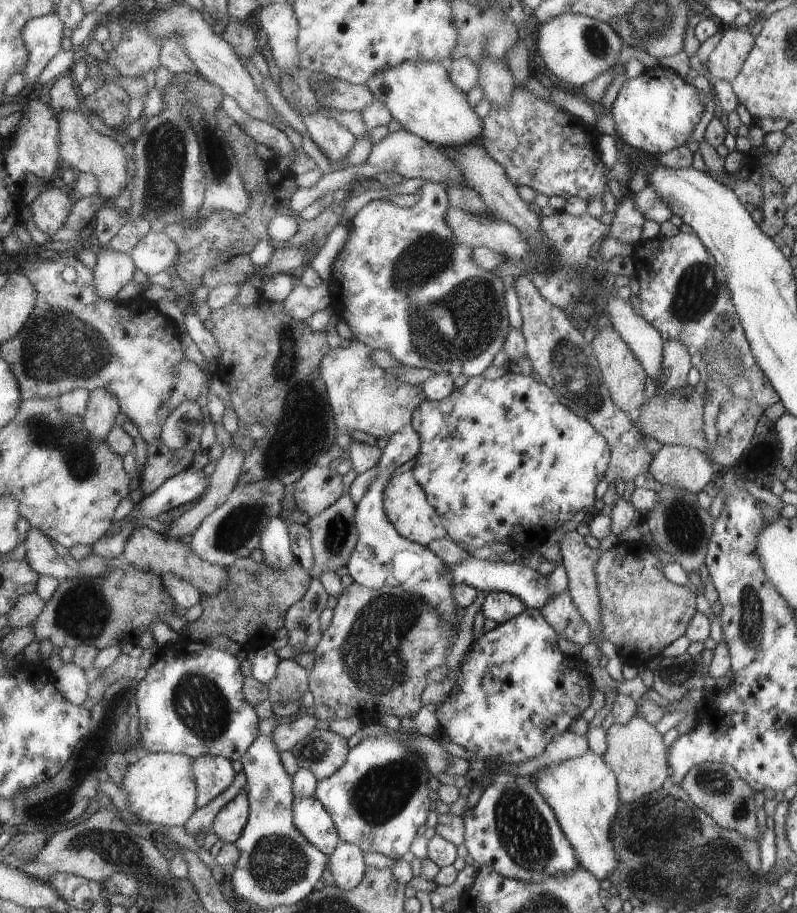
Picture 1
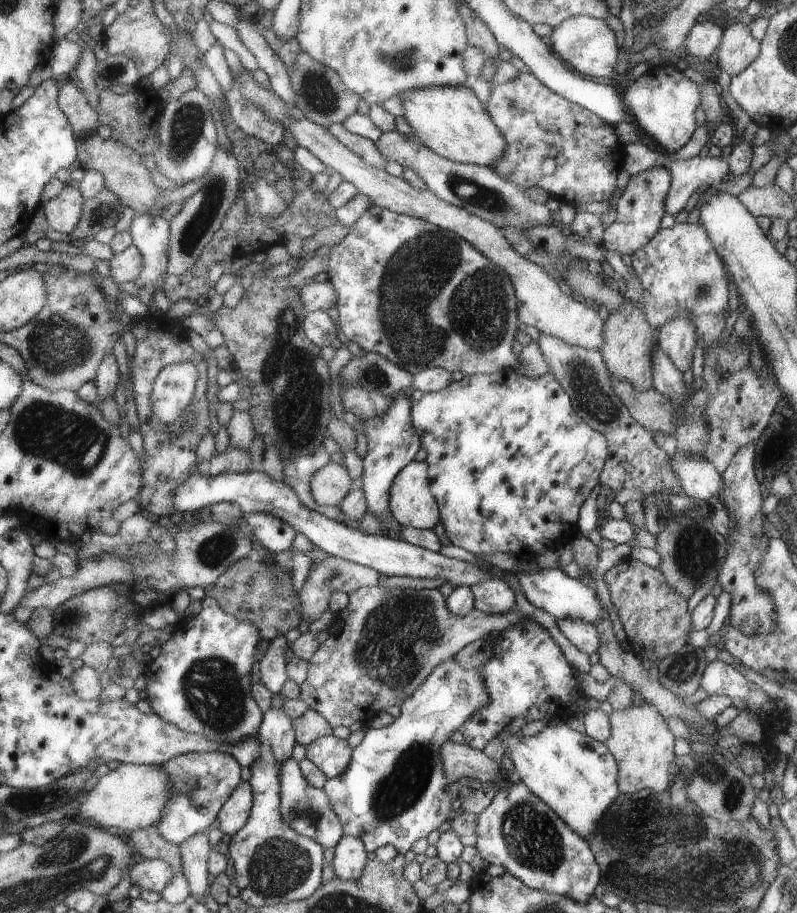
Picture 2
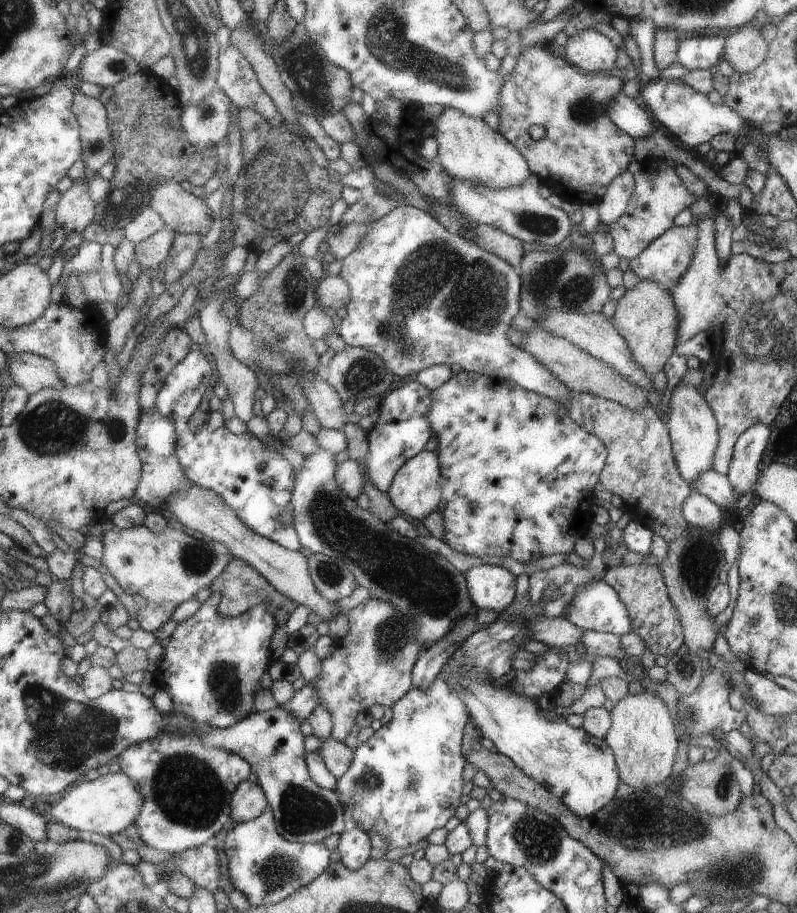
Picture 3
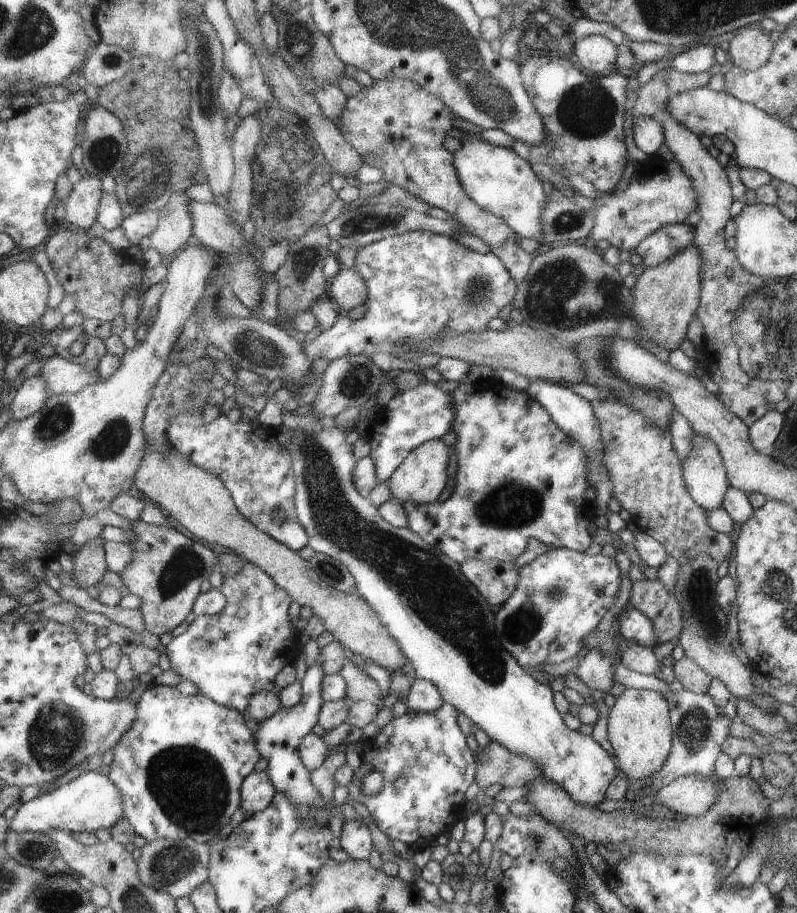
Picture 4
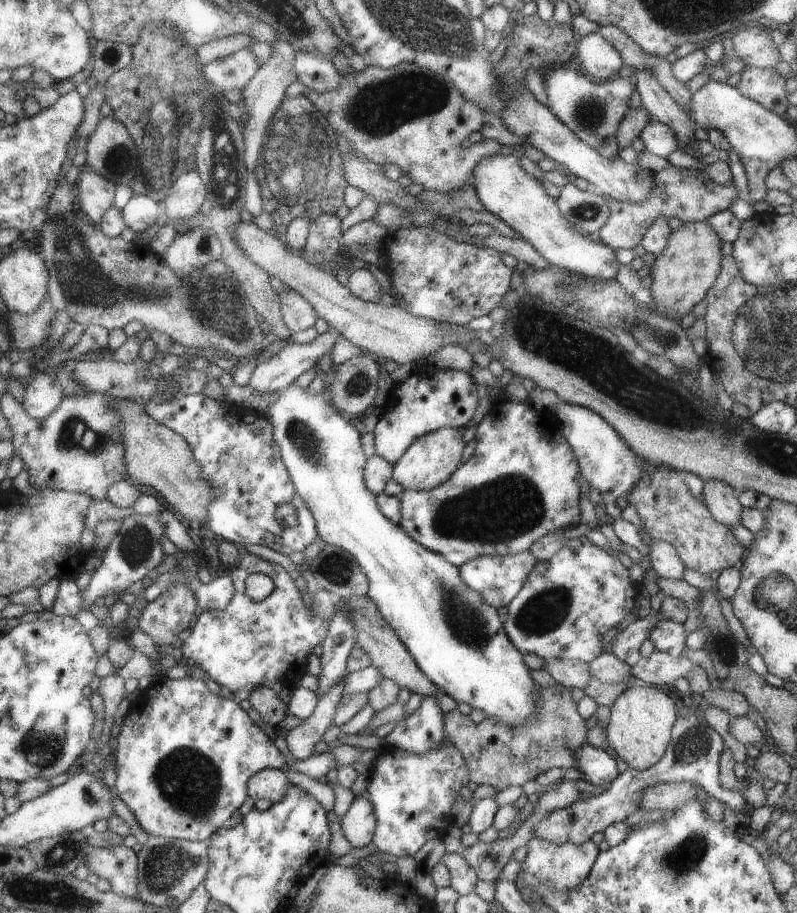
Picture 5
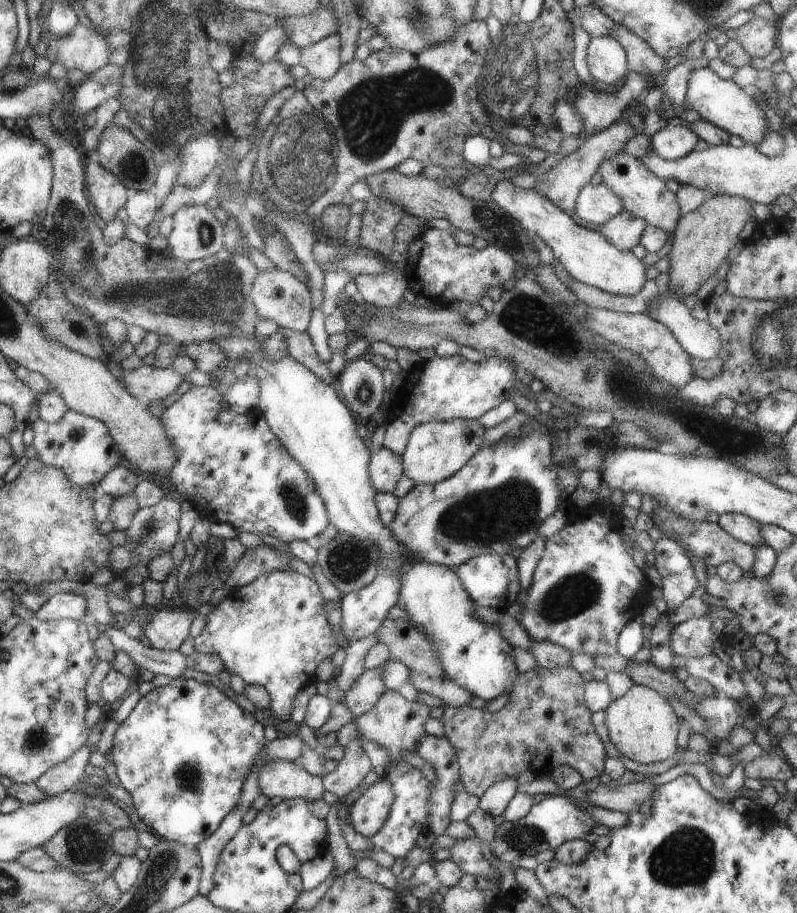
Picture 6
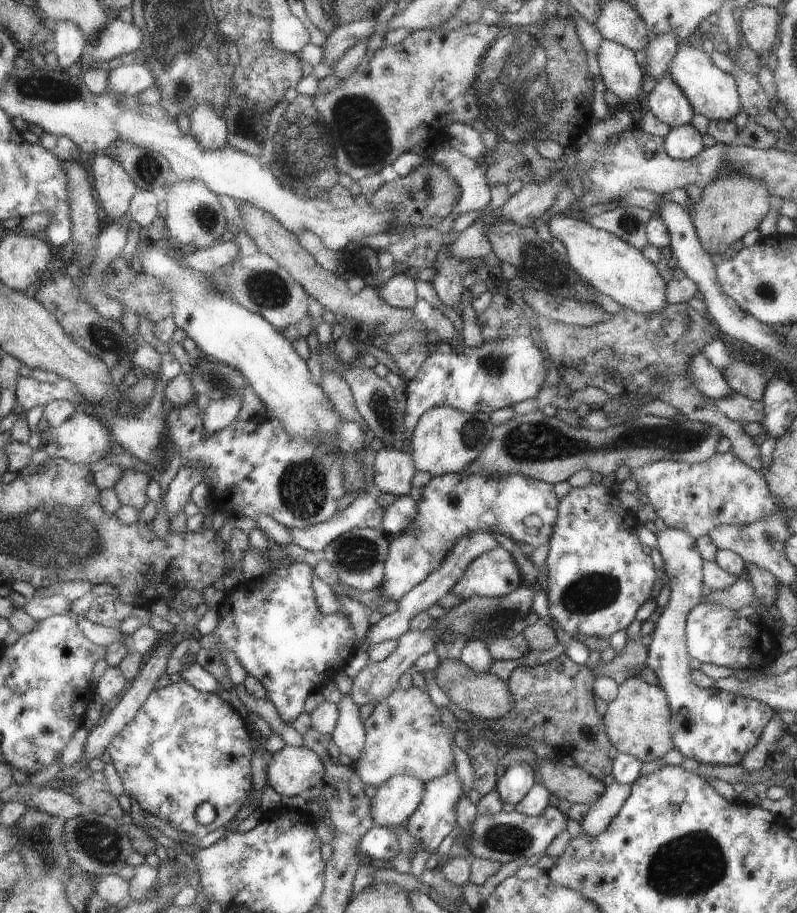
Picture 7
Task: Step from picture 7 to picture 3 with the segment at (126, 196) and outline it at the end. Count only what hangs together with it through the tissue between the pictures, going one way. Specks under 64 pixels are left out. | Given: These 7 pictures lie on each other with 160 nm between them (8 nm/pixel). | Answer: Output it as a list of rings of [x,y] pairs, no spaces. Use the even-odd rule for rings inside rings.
[[[87,180],[76,182],[62,193],[56,206],[56,225],[66,234],[79,235],[95,221],[96,202],[88,192]]]

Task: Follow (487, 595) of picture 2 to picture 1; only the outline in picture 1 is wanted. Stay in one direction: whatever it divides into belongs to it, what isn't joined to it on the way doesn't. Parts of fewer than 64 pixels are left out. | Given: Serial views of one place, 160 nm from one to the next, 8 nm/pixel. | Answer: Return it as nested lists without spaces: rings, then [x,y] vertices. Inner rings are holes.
[[[490,591],[481,610],[485,618],[490,618],[499,625],[522,614],[526,607],[524,602],[516,595],[507,592]]]

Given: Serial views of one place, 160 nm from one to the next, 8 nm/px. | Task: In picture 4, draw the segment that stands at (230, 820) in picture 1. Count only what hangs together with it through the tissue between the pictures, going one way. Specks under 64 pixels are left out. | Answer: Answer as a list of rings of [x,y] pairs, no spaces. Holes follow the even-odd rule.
[[[252,771],[250,776],[243,782],[243,788],[240,791],[242,801],[240,806],[245,810],[246,814],[256,814],[272,804],[275,798],[275,787],[269,781],[269,777],[263,771],[258,773]]]

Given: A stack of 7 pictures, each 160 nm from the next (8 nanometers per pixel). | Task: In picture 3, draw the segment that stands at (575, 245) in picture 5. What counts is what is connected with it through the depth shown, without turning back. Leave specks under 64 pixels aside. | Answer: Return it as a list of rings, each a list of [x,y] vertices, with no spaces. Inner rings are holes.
[[[445,108],[433,124],[431,135],[438,143],[436,160],[450,176],[460,177],[485,184],[493,189],[526,184],[532,174],[526,159],[497,130],[493,130],[484,119],[473,117],[461,110]]]

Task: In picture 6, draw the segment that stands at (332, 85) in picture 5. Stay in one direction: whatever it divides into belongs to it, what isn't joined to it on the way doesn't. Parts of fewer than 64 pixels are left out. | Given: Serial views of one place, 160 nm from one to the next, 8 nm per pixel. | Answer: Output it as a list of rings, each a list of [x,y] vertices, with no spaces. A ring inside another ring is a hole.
[[[338,34],[328,35],[316,44],[300,49],[300,62],[307,74],[314,79],[328,80],[343,65],[339,57],[340,38]]]

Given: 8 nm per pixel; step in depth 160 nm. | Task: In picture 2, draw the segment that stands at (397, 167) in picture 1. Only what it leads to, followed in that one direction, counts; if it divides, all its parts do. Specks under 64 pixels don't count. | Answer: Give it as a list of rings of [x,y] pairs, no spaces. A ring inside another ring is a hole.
[[[397,130],[382,133],[375,146],[387,160],[398,161],[404,169],[412,168],[425,182],[426,188],[438,198],[448,204],[466,209],[470,214],[478,216],[486,222],[491,222],[497,227],[524,230],[526,227],[539,224],[549,224],[553,220],[546,205],[534,204],[524,189],[514,183],[504,180],[489,166],[480,166],[470,163],[457,163],[442,155],[436,154],[420,141],[402,134]]]

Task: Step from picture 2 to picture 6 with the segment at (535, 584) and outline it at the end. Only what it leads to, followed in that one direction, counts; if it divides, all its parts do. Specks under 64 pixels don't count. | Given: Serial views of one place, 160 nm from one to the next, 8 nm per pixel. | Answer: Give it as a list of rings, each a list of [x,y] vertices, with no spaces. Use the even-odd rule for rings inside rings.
[[[696,617],[677,624],[669,636],[670,648],[681,657],[701,657],[712,652],[714,634],[708,618]]]

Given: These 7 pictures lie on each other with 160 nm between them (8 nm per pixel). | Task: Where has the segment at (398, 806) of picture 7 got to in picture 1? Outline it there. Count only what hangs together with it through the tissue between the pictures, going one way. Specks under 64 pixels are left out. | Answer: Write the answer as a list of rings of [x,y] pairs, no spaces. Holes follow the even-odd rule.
[[[340,841],[331,856],[330,870],[334,877],[334,885],[340,890],[355,889],[364,876],[364,854],[359,846]]]

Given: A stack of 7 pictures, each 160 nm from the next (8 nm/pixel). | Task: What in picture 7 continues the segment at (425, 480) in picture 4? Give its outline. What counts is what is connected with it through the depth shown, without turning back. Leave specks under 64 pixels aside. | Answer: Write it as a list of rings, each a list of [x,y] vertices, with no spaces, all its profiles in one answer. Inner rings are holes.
[[[436,407],[428,409],[415,425],[407,451],[412,455],[416,471],[427,472],[433,477],[458,474],[478,458],[493,430],[489,414],[470,414],[450,407]]]

